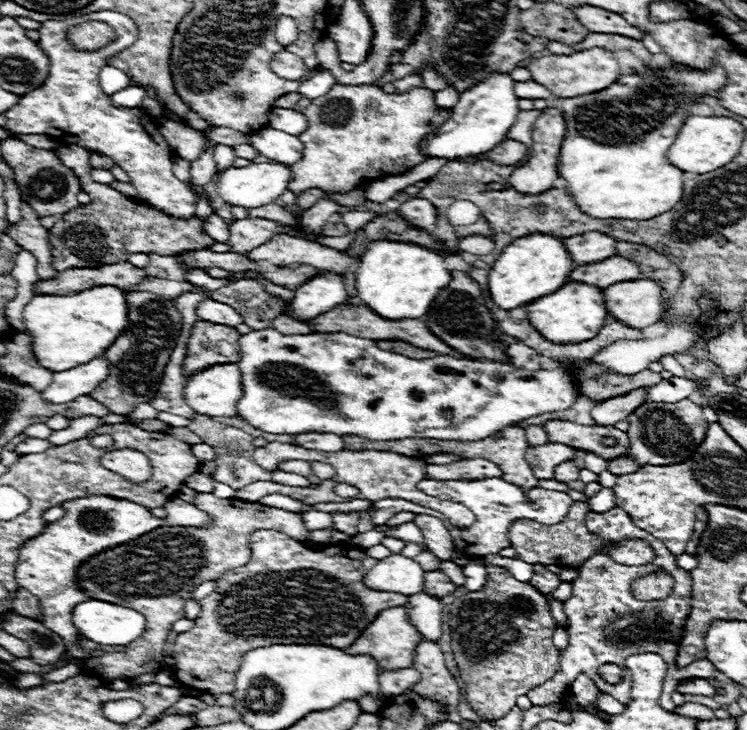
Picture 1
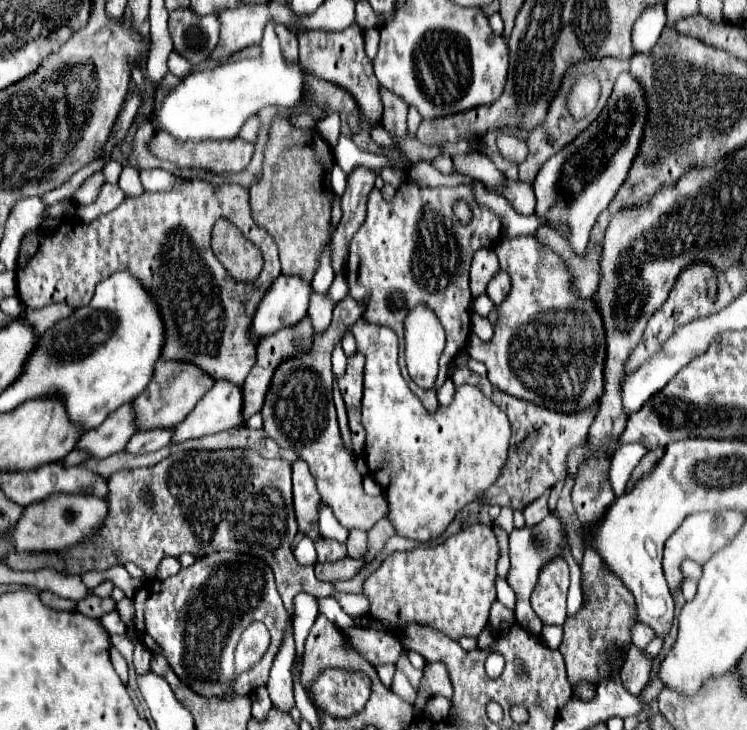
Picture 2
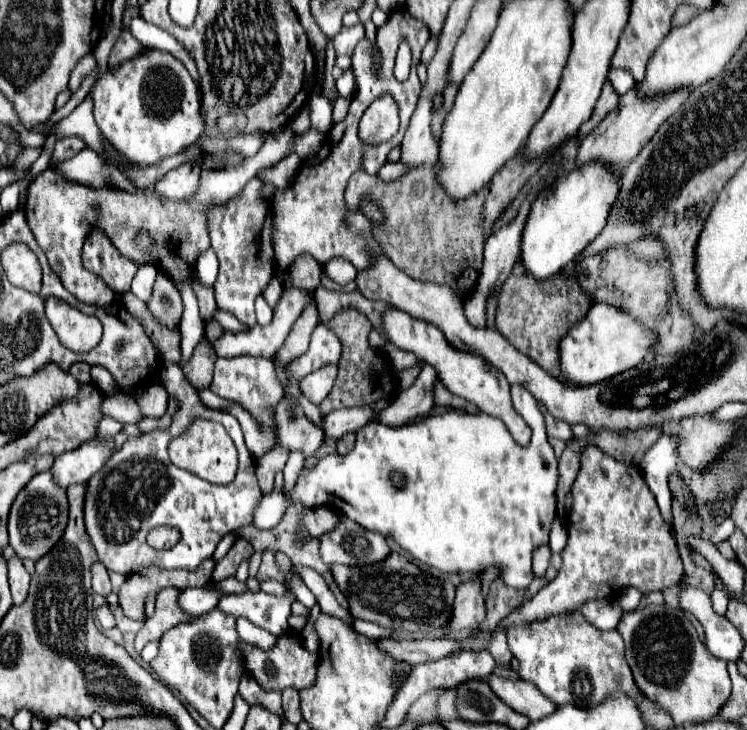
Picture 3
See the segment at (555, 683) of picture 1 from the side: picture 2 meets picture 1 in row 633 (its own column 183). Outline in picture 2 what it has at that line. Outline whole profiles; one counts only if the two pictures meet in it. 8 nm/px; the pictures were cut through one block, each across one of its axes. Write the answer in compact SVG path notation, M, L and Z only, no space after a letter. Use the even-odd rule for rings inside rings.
M214 552L202 556L196 564L182 568L168 580L148 580L134 594L136 614L144 618L144 632L160 646L174 674L196 694L204 698L224 698L228 692L248 696L266 684L272 660L290 628L290 614L274 586L268 564L248 554ZM260 620L272 634L266 658L242 676L234 672L234 650L244 628Z

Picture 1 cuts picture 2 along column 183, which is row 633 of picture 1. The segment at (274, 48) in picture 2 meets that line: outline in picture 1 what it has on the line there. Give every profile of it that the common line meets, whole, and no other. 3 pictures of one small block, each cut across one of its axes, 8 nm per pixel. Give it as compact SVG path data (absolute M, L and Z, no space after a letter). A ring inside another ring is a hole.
M86 600L76 604L72 612L72 622L84 638L90 638L106 646L126 646L144 632L144 616L132 608Z

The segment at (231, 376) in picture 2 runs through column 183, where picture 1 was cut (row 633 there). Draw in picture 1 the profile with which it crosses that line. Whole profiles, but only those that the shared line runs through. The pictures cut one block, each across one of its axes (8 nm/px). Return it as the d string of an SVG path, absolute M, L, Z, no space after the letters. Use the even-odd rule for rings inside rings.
M256 530L250 534L250 550L250 562L220 576L216 580L214 592L200 600L202 612L196 618L194 628L176 636L172 656L176 660L174 678L178 682L196 690L210 690L208 694L234 692L234 678L248 650L272 644L328 644L336 648L348 648L378 616L380 610L390 606L404 606L408 602L408 596L404 594L378 592L364 586L362 578L372 566L378 564L378 560L366 556L362 548L350 544L308 548L278 530Z

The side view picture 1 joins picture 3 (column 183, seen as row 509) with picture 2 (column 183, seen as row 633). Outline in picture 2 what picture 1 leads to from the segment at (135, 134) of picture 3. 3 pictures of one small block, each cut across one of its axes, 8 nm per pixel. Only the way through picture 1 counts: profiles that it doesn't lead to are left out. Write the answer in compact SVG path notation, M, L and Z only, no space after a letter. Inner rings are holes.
M172 50L172 54L168 56L168 70L170 70L174 76L184 78L184 76L188 76L188 74L192 72L192 68L194 68L194 64L192 64L188 58L184 58L184 56L180 56L180 52Z

